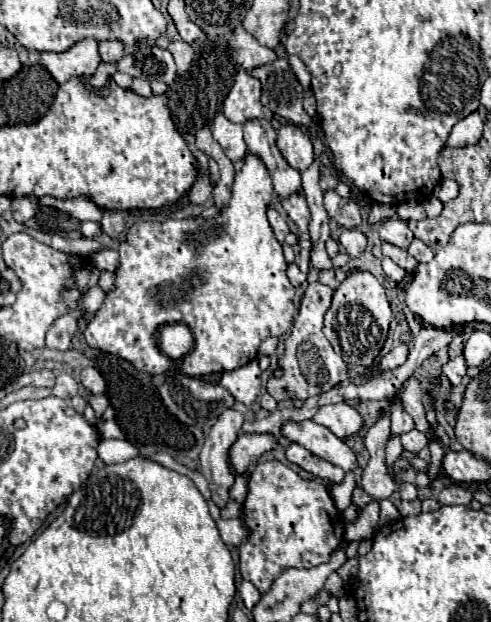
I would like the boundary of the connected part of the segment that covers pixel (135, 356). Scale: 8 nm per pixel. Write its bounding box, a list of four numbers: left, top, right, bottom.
[84,152,294,376]

